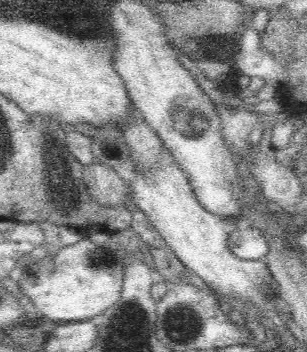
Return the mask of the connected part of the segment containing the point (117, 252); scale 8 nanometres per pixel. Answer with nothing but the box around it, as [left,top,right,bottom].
[20,239,128,321]

